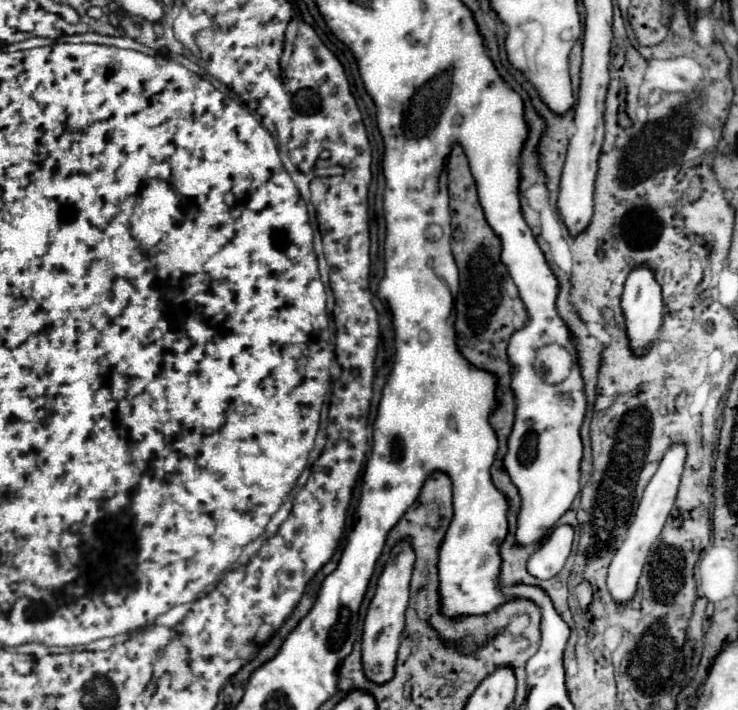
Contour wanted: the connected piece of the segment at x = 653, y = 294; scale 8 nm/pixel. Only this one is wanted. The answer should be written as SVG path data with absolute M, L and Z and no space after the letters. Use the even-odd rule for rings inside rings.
M642 264L630 270L626 284L624 284L624 292L622 292L622 310L624 310L626 332L632 342L632 348L636 352L642 352L648 346L648 342L652 342L658 336L658 330L662 326L662 314L664 314L662 286L658 284L650 266Z

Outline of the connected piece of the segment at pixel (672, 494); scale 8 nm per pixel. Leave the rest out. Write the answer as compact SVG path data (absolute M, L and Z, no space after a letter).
M672 444L668 448L668 452L664 454L664 458L662 458L662 462L658 466L658 472L654 474L654 478L650 480L650 484L644 490L644 496L642 496L642 500L638 504L634 522L628 528L626 540L622 542L622 546L614 554L614 560L610 564L610 572L608 572L608 588L610 588L612 596L614 596L614 600L618 600L620 604L632 600L632 596L636 592L638 578L642 574L642 566L646 564L646 556L650 552L650 546L660 536L666 518L670 516L670 512L674 508L678 486L680 486L680 478L682 478L684 464L686 464L686 454L688 452L686 452L686 446L684 444Z

